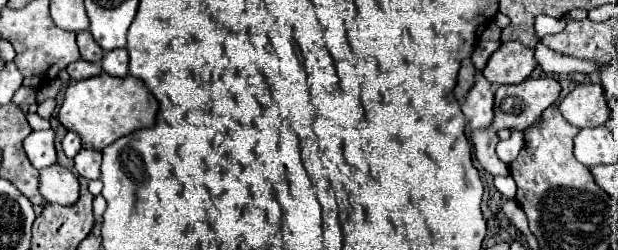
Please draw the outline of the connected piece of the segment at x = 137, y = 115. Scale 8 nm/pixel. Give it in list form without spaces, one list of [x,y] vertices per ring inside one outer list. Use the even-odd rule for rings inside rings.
[[[126,48],[104,52],[102,70],[96,78],[84,78],[78,82],[70,82],[66,86],[66,98],[58,112],[58,120],[66,130],[78,132],[84,148],[104,150],[114,140],[142,128],[150,128],[158,114],[158,102],[146,88],[146,84],[128,74],[128,52]],[[120,76],[120,78],[116,78]],[[124,76],[124,78],[122,78]]]

